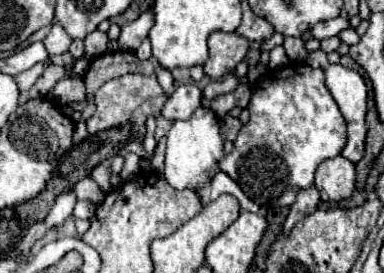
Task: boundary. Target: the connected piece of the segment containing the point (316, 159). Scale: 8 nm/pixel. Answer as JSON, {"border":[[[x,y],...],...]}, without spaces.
{"border":[[[290,63],[282,69],[270,71],[256,87],[248,103],[250,121],[240,129],[232,153],[224,155],[220,169],[228,173],[242,191],[260,207],[288,207],[294,203],[298,191],[314,183],[314,171],[324,159],[340,155],[346,145],[346,121],[330,95],[322,69],[312,69],[308,63]]]}

